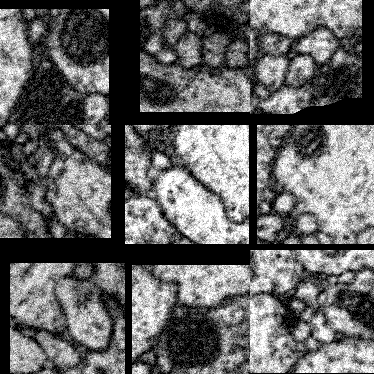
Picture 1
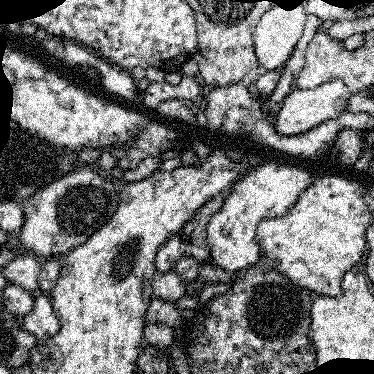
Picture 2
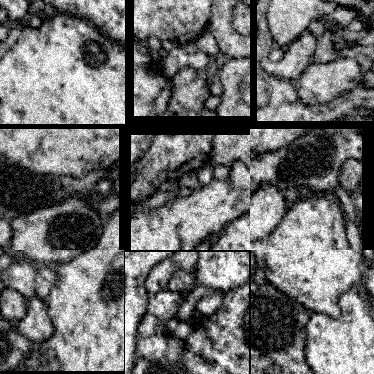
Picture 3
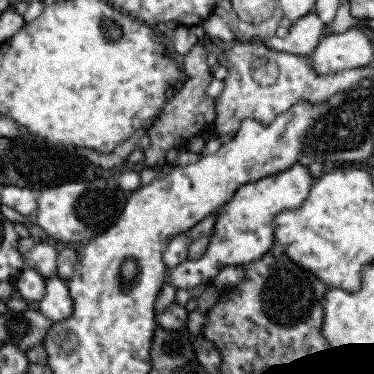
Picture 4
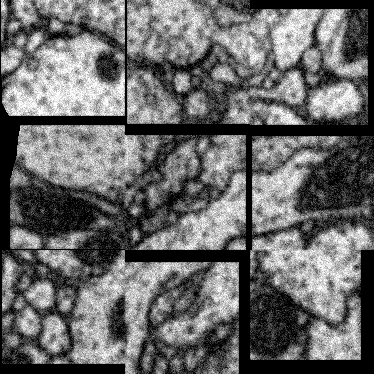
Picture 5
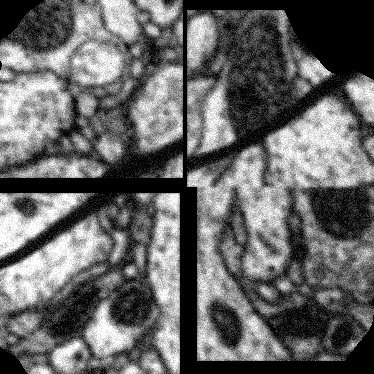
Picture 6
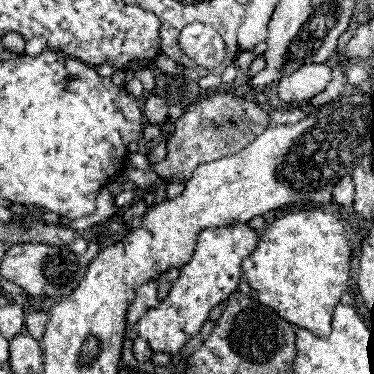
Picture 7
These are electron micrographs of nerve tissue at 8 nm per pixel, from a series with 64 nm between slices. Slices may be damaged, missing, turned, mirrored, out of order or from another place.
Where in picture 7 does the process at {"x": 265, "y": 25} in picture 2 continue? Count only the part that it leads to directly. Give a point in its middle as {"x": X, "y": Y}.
{"x": 254, "y": 31}

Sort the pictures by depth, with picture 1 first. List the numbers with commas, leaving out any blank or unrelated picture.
1, 2, 3, 4, 5, 6, 7

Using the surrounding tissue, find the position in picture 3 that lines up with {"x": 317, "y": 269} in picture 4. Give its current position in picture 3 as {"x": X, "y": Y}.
{"x": 298, "y": 295}

